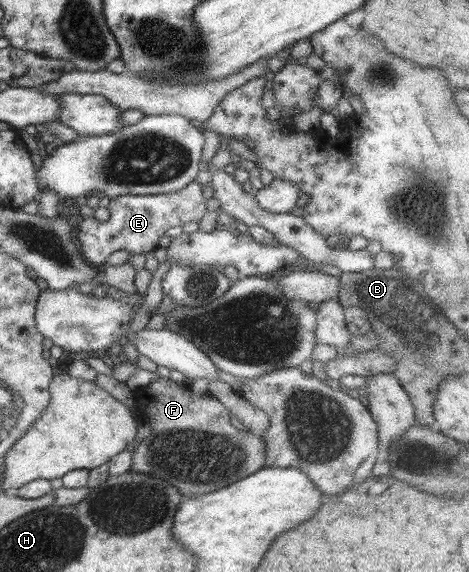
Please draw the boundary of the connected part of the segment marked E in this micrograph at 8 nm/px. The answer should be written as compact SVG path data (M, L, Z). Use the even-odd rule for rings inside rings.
M189 182L185 188L169 194L135 196L125 194L114 197L108 205L109 218L98 221L80 216L77 221L77 240L84 259L91 265L104 266L105 258L115 250L126 250L131 255L151 253L158 245L159 236L172 226L182 227L187 222L199 222L208 211L202 196L201 185Z

